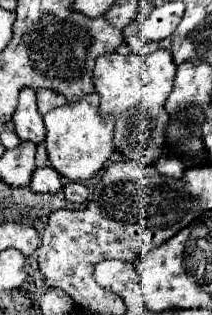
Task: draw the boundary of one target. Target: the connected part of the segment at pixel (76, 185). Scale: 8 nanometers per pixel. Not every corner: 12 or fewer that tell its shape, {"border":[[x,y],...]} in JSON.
{"border":[[81,182],[63,186],[65,200],[83,204],[89,192]]}

